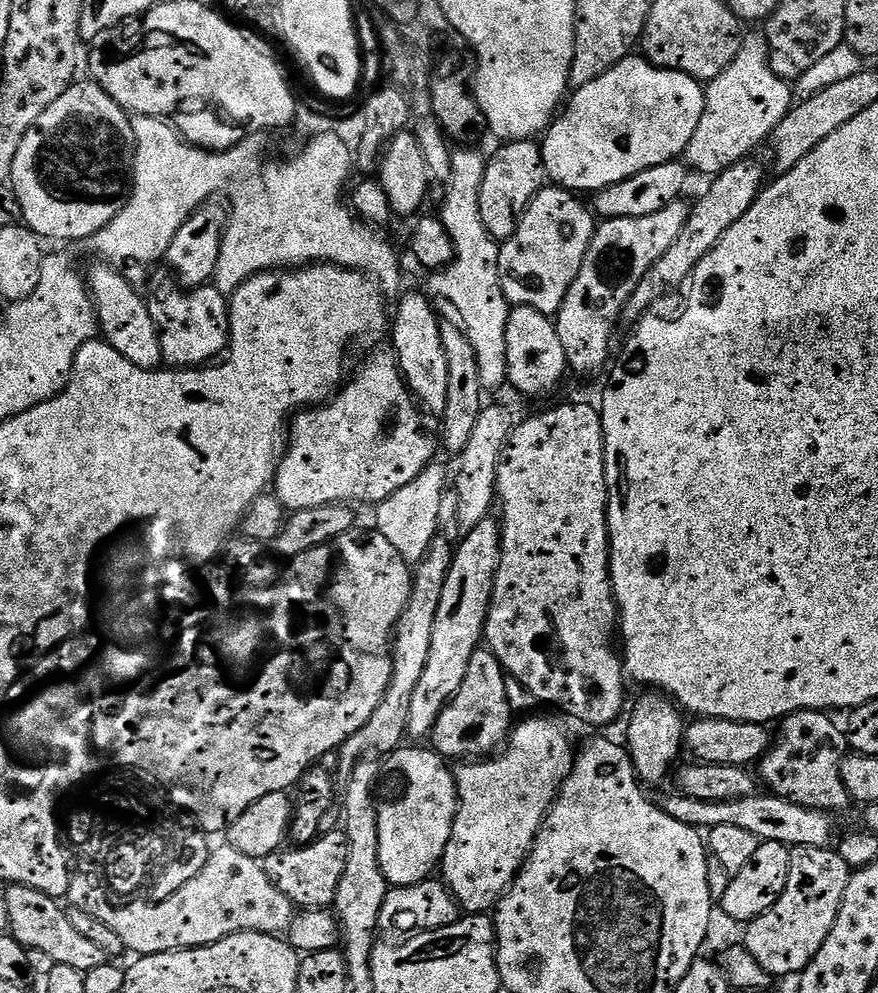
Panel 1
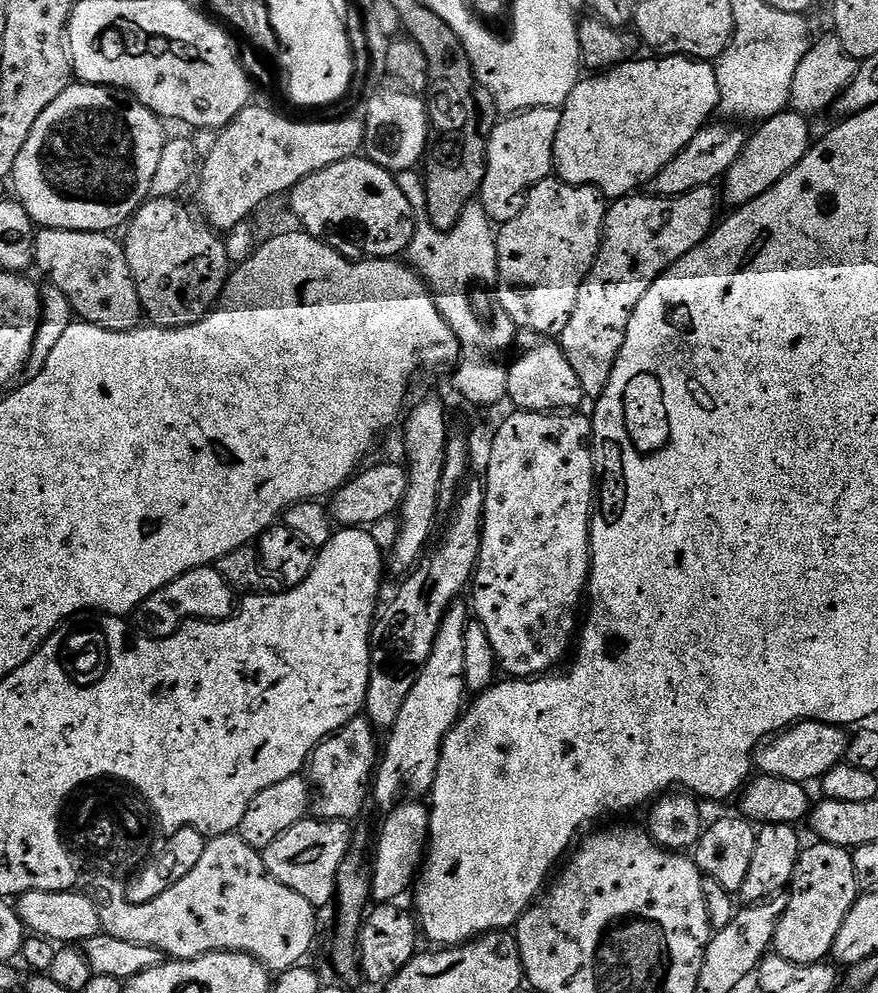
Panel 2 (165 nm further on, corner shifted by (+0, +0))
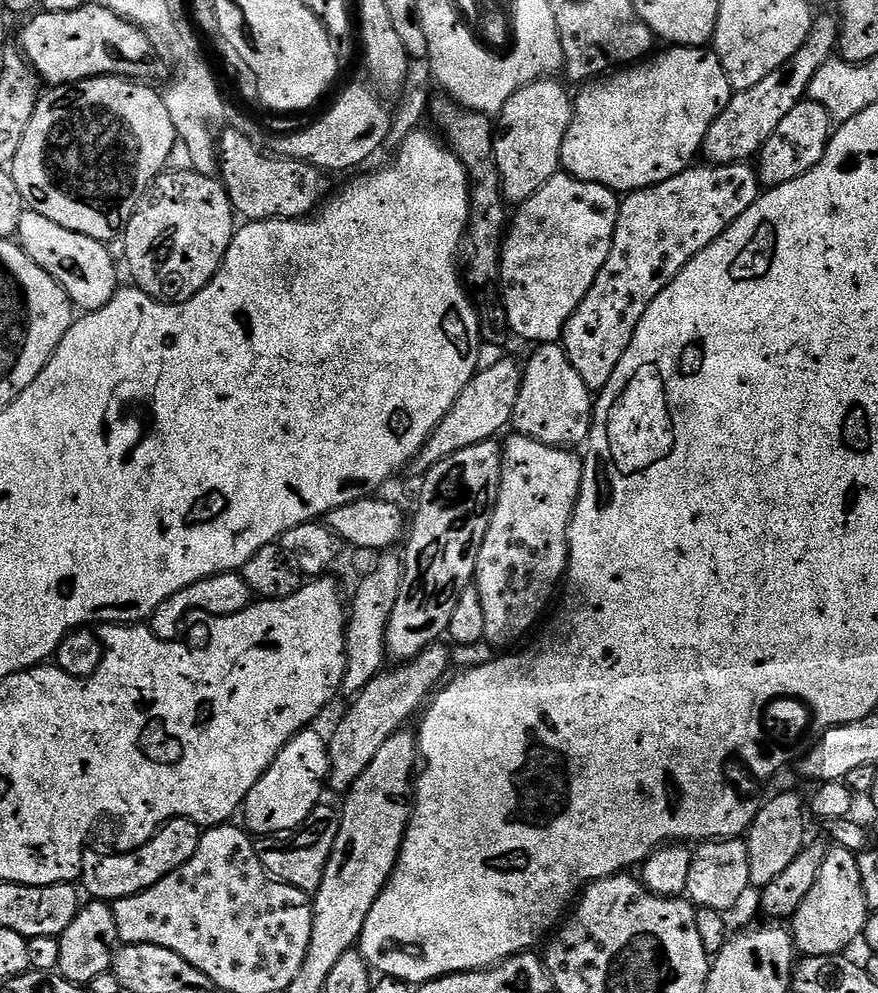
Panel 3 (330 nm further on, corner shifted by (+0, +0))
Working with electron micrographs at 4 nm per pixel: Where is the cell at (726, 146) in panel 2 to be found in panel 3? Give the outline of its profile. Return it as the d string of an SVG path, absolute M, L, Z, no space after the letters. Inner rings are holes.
M817 15L812 22L812 32L806 38L804 45L787 60L778 70L774 70L758 86L750 86L750 90L737 92L732 101L714 118L710 130L706 130L706 138L702 156L710 164L739 164L748 162L759 153L763 144L778 130L778 125L794 106L805 99L810 86L810 78L818 74L818 66L833 59L838 48L840 25L837 17Z

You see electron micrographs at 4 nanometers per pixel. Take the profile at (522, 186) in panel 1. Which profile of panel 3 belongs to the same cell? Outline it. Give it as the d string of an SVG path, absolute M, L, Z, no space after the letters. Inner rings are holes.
M545 78L522 86L522 90L515 92L498 113L496 161L500 171L500 189L509 205L523 204L561 171L562 142L566 138L566 130L570 130L574 100L558 81Z

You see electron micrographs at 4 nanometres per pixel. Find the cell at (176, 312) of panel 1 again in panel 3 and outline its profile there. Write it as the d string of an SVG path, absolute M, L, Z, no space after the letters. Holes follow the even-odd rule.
M195 171L161 172L141 196L122 233L126 240L126 267L132 271L131 283L161 304L181 304L194 298L194 294L198 294L216 277L237 227L238 220L228 192L216 176L204 176Z

